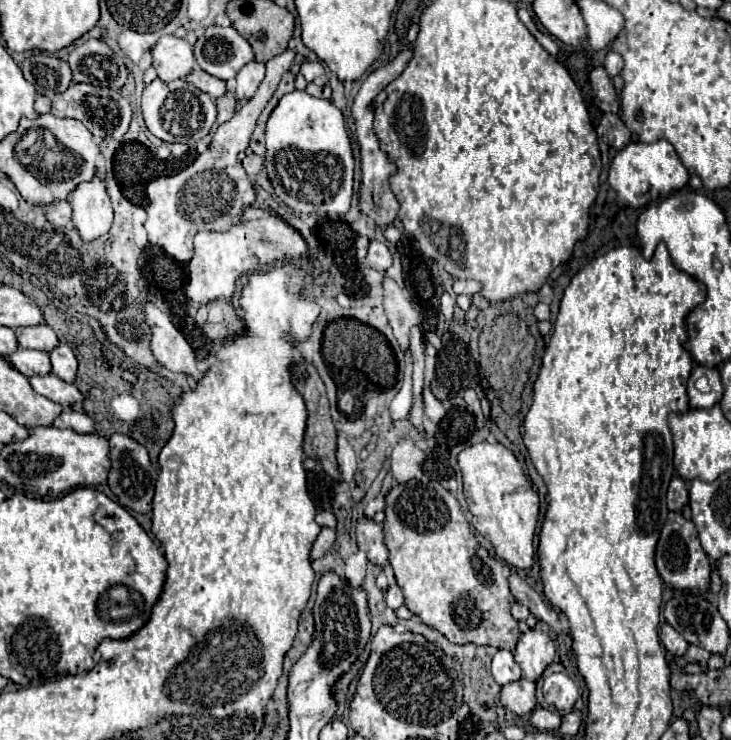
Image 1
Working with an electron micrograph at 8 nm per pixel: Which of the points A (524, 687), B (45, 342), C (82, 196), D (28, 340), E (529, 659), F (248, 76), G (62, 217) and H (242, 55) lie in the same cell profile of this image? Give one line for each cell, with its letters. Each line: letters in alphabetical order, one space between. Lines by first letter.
A
B D
C
E
F
G
H

